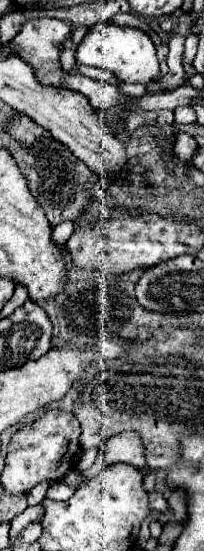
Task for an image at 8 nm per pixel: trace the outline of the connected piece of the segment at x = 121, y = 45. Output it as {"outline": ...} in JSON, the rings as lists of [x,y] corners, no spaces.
{"outline":[[[111,21],[97,23],[79,43],[75,51],[77,65],[93,65],[105,71],[111,71],[119,77],[119,89],[131,93],[131,97],[141,97],[145,93],[145,83],[153,81],[159,75],[159,63],[155,57],[155,45],[147,33],[135,27],[121,27]]]}

